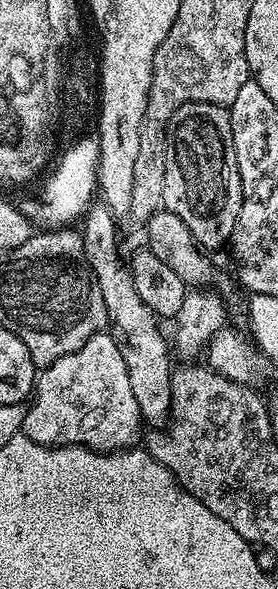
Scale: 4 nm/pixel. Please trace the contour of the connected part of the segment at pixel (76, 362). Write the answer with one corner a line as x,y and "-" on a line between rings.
102,331
87,339
77,351
63,355
58,361
40,370
35,381
35,396
28,402
25,411
23,433
40,445
80,447
85,451
108,455
114,451
129,449
136,442
133,440
141,427
143,428
143,420
140,405
131,389
127,365
115,345
115,339
109,336
108,332

